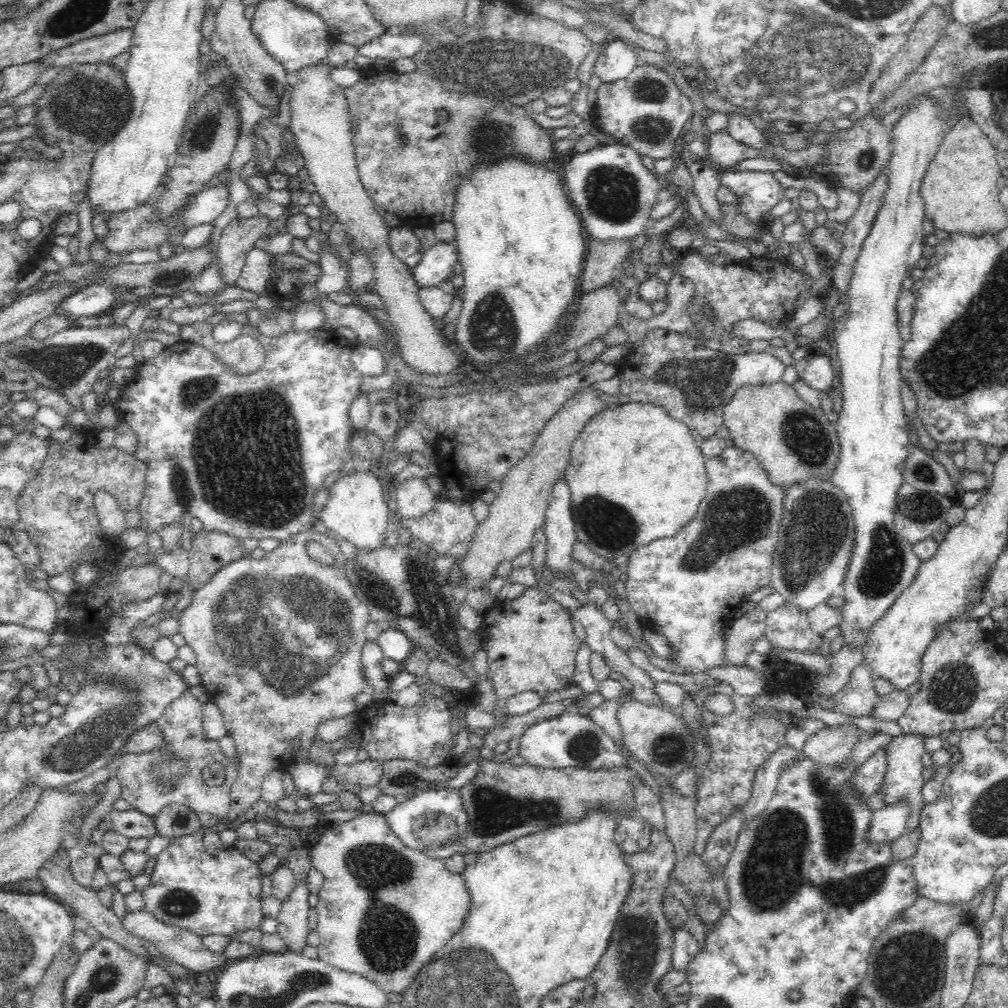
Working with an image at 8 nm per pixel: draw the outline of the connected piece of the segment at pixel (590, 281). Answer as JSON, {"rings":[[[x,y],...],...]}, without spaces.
{"rings":[[[594,240],[587,242],[587,252],[582,264],[578,296],[607,286],[623,273],[622,263],[632,254],[631,241]]]}

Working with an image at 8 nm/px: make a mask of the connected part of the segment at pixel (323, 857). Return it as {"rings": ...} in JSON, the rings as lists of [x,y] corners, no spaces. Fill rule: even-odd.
{"rings":[[[368,810],[352,820],[336,824],[336,826],[326,824],[316,828],[316,830],[320,833],[318,842],[308,844],[308,847],[311,854],[312,866],[316,870],[320,870],[324,875],[324,883],[317,894],[318,904],[315,906],[318,913],[316,928],[319,936],[319,945],[316,946],[318,958],[334,968],[358,974],[371,980],[378,988],[381,988],[386,993],[402,992],[414,980],[414,976],[418,974],[418,970],[426,962],[430,962],[430,958],[442,946],[446,946],[446,942],[458,932],[458,928],[465,921],[466,915],[470,910],[470,905],[472,904],[472,898],[466,888],[463,876],[455,872],[450,872],[446,868],[444,859],[435,859],[425,855],[423,852],[408,848],[388,826],[384,815],[373,810]]]}

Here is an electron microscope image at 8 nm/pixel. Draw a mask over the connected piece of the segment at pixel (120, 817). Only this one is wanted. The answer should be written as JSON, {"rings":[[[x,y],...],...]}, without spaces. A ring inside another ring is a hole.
{"rings":[[[136,809],[120,811],[110,810],[108,820],[113,824],[114,831],[128,838],[152,838],[156,836],[156,823],[153,817]]]}

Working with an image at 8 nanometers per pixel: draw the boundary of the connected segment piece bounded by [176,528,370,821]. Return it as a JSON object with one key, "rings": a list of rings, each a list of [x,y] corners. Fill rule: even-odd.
{"rings":[[[312,528],[302,530],[298,534],[292,535],[287,541],[281,542],[273,550],[266,552],[263,557],[259,557],[256,554],[246,555],[238,560],[234,560],[234,562],[230,562],[230,564],[226,564],[224,568],[220,568],[204,586],[200,586],[194,592],[191,605],[176,615],[180,623],[179,634],[184,637],[185,644],[192,647],[194,653],[196,653],[195,666],[198,668],[198,673],[202,679],[201,685],[211,697],[211,702],[222,713],[224,726],[228,734],[234,739],[236,751],[240,756],[237,777],[232,783],[230,791],[230,810],[228,810],[227,816],[230,821],[235,820],[238,816],[242,816],[242,814],[246,814],[248,808],[261,798],[261,784],[264,778],[266,778],[266,774],[280,768],[282,764],[284,765],[284,762],[288,762],[288,760],[293,758],[295,749],[298,749],[298,746],[290,743],[293,738],[299,738],[302,749],[309,751],[312,742],[315,740],[315,732],[321,722],[330,720],[331,718],[344,718],[358,712],[354,699],[360,693],[370,692],[366,681],[364,681],[364,673],[361,669],[362,650],[364,644],[368,641],[364,632],[367,623],[370,621],[369,608],[361,600],[358,600],[354,592],[354,587],[345,576],[343,566],[346,561],[339,544],[336,539],[332,539],[324,533],[318,533]],[[313,540],[314,542],[319,542],[328,550],[334,557],[334,564],[322,565],[306,553],[306,544]]]}

